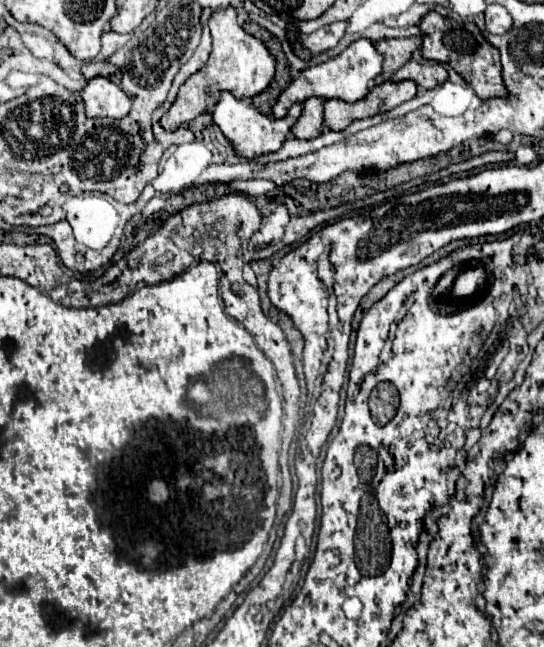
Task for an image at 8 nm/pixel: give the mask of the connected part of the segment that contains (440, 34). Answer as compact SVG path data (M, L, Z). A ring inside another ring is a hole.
M430 11L420 19L418 27L422 31L422 57L424 59L442 61L442 63L452 65L452 69L466 83L472 85L472 89L476 91L480 99L508 97L508 91L504 87L502 73L500 73L500 53L496 47L492 47L482 37L482 33L478 31L474 23L456 23L454 19L448 19L436 11Z

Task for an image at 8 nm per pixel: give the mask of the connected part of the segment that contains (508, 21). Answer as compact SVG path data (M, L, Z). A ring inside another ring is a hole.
M488 5L484 11L484 17L486 17L488 33L502 35L512 27L512 17L502 5Z

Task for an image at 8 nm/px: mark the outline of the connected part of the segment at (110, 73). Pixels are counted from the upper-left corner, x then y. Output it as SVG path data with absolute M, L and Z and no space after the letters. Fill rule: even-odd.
M88 61L88 63L84 63L82 65L82 75L86 77L86 81L90 81L92 77L106 77L116 85L120 85L120 79L122 79L120 69L106 63L106 61Z

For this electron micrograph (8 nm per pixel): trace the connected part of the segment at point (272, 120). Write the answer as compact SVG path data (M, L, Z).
M224 91L220 93L220 101L216 103L214 111L212 111L212 119L214 123L220 127L220 131L224 133L224 137L232 143L236 155L240 157L246 157L246 159L254 159L258 155L264 155L264 153L272 153L272 151L278 151L290 131L290 127L296 123L296 119L300 117L300 103L292 105L286 113L286 117L282 119L276 119L276 117L268 117L268 115L262 115L260 111L256 111L250 101L246 99L236 99L232 93Z

